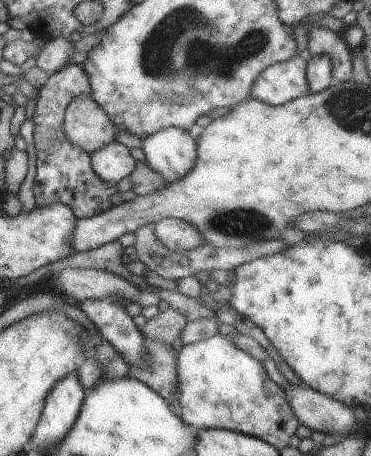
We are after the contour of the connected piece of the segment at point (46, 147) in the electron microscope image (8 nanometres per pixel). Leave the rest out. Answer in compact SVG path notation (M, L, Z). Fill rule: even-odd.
M67 62L60 70L48 76L38 88L38 97L32 114L32 144L35 148L35 176L33 193L37 206L60 203L67 206L75 219L94 217L112 205L110 196L116 194L113 184L104 182L93 170L87 152L74 152L74 148L58 148L60 122L68 103L78 95L89 96L89 82L82 65Z

